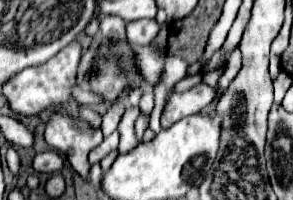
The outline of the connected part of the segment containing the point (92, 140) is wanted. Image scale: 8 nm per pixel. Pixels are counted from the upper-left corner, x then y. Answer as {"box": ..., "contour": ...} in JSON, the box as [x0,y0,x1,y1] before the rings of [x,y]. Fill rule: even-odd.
{"box":[44,114,102,180],"contour":[[[52,114],[50,122],[46,124],[44,132],[46,142],[52,148],[66,148],[62,154],[68,158],[70,166],[88,180],[90,174],[90,162],[88,154],[92,148],[96,148],[102,142],[102,132],[92,130],[78,118],[72,118],[70,114]]]}

